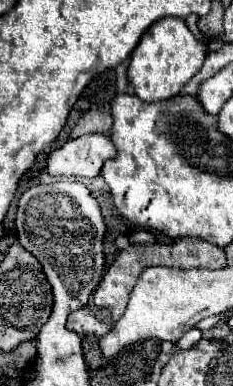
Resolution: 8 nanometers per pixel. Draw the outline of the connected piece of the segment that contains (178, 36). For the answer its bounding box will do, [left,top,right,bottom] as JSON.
[127,18,209,102]

